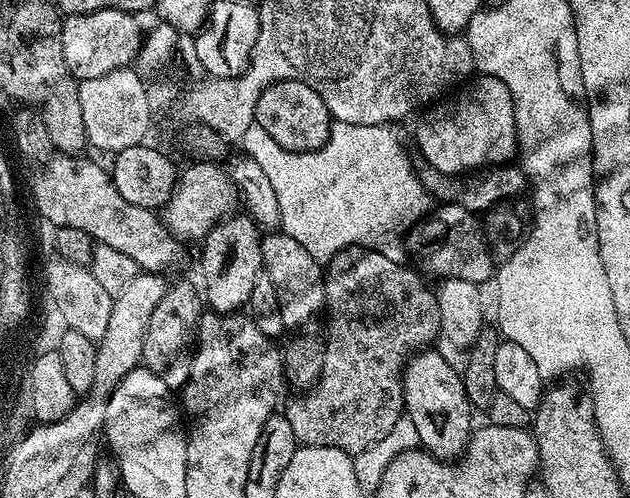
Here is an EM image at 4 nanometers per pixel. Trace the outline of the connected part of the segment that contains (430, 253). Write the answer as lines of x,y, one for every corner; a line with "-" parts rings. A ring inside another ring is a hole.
439,203
436,208
436,211
434,208
426,218
416,223
405,239
410,254
414,258
415,255
419,258
418,266
428,276
464,279
476,285
484,285
483,283
489,282
490,279
492,282
497,271
497,263
491,258
491,251
487,248
480,216
474,211
461,209
461,205
452,203

